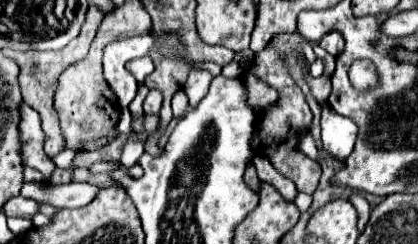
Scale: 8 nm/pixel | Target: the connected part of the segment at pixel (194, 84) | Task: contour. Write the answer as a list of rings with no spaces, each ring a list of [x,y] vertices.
[[[194,69],[194,71],[190,71],[190,77],[188,77],[186,85],[184,85],[184,91],[190,97],[190,107],[196,107],[202,101],[202,97],[206,97],[212,79],[214,77],[206,69]]]

